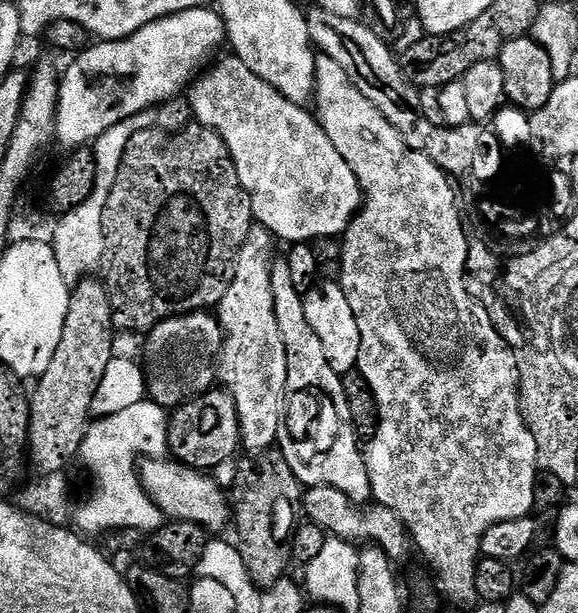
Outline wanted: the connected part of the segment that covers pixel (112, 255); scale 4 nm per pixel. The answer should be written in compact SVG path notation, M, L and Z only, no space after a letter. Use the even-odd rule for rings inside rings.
M191 122L186 128L172 134L163 132L155 126L141 128L139 132L132 133L129 140L126 141L126 148L122 152L120 162L120 174L116 174L116 182L112 182L112 194L108 194L108 202L104 206L102 215L102 238L106 245L104 260L105 268L107 267L104 283L106 291L110 293L110 317L114 319L115 329L119 333L141 332L141 334L146 334L158 323L172 319L174 316L217 309L230 285L234 259L238 257L238 252L244 246L254 223L252 202L248 198L244 186L240 186L236 166L232 162L228 146L224 146L220 134L216 134L211 128L205 128L204 125L197 122Z

